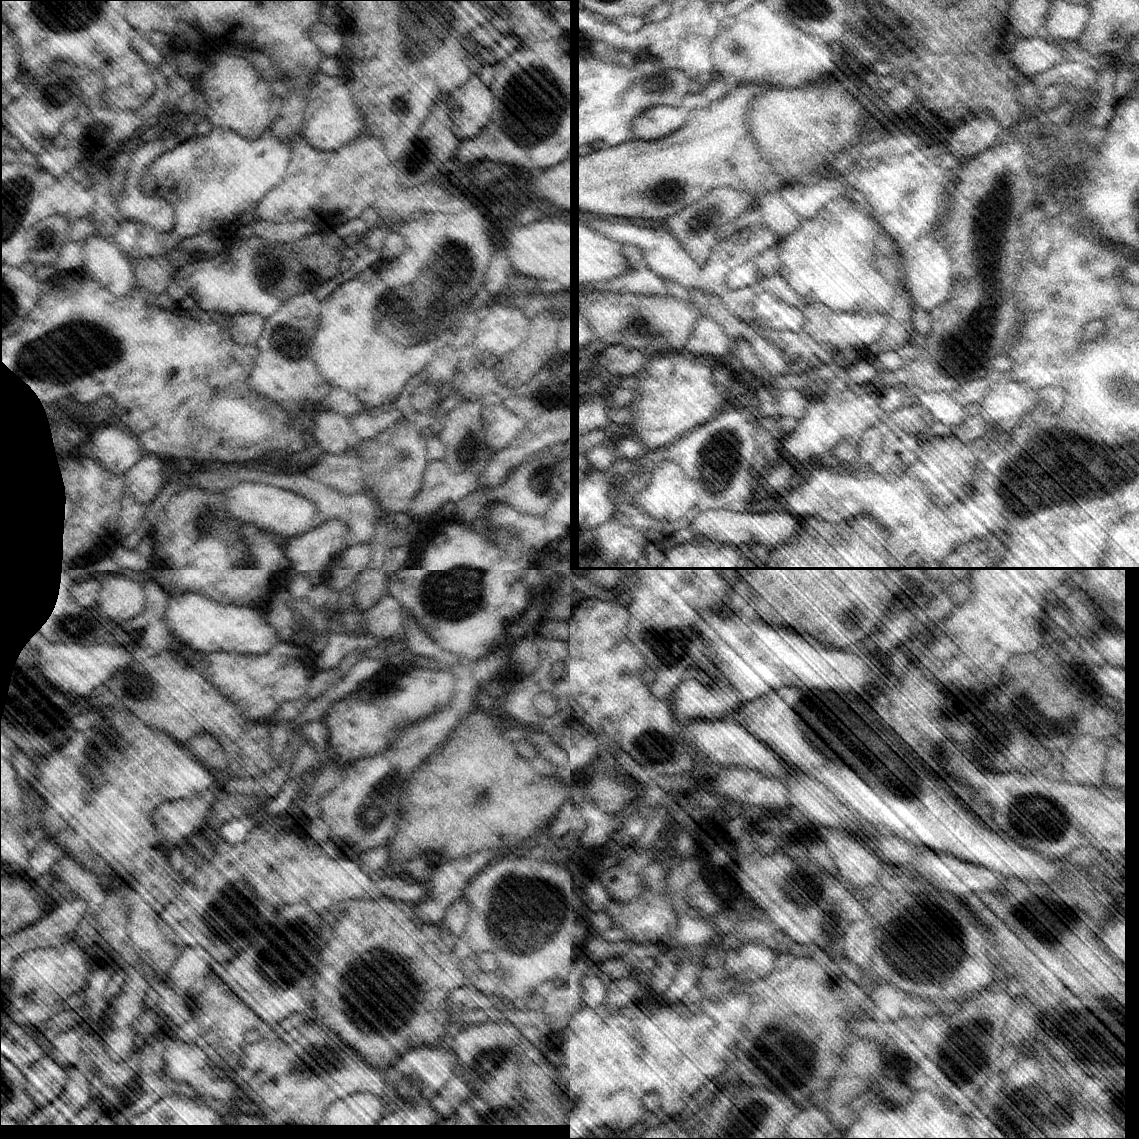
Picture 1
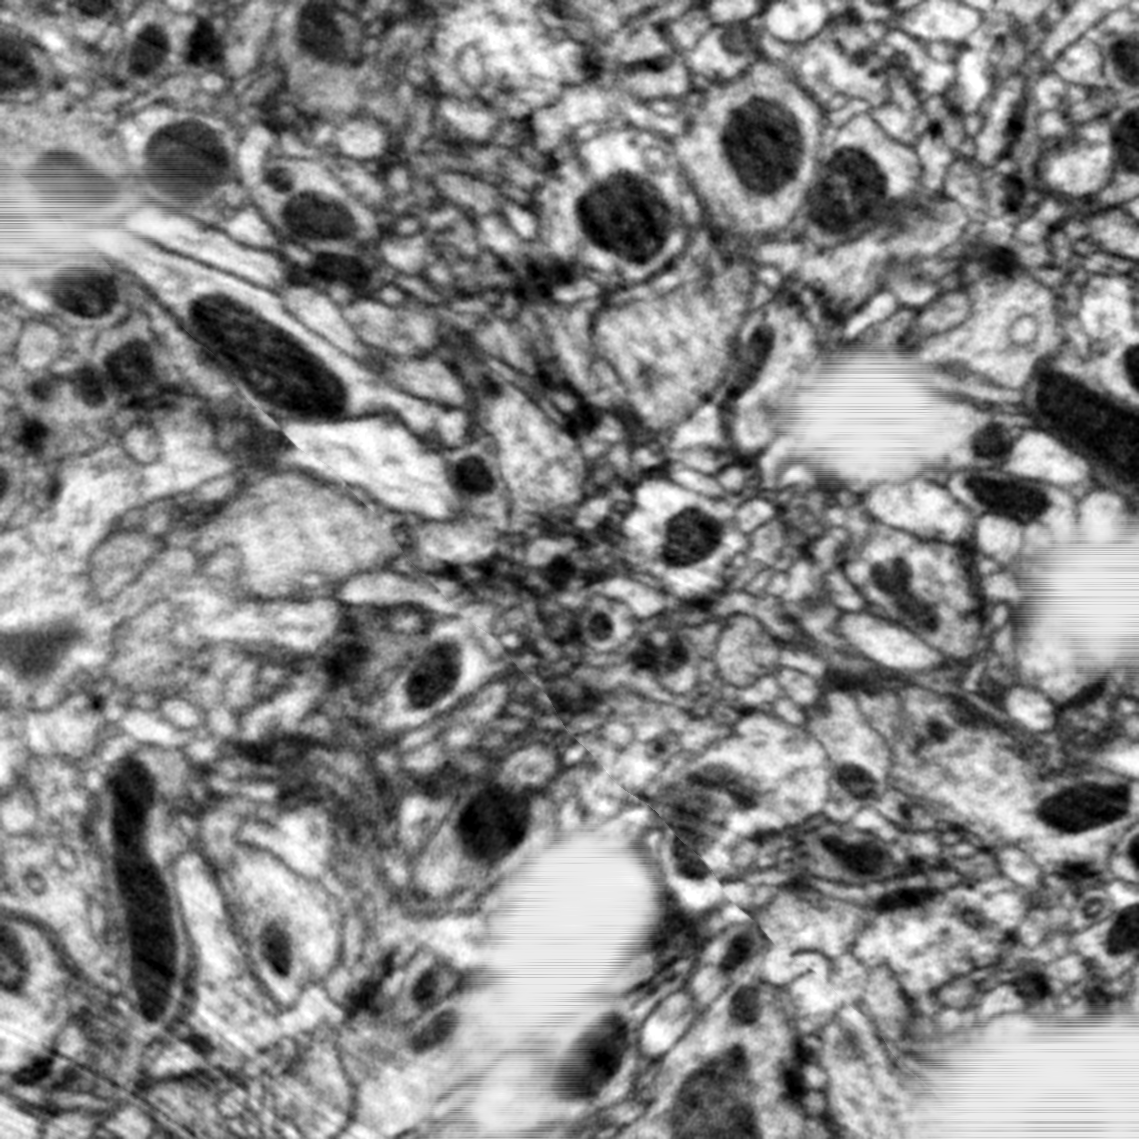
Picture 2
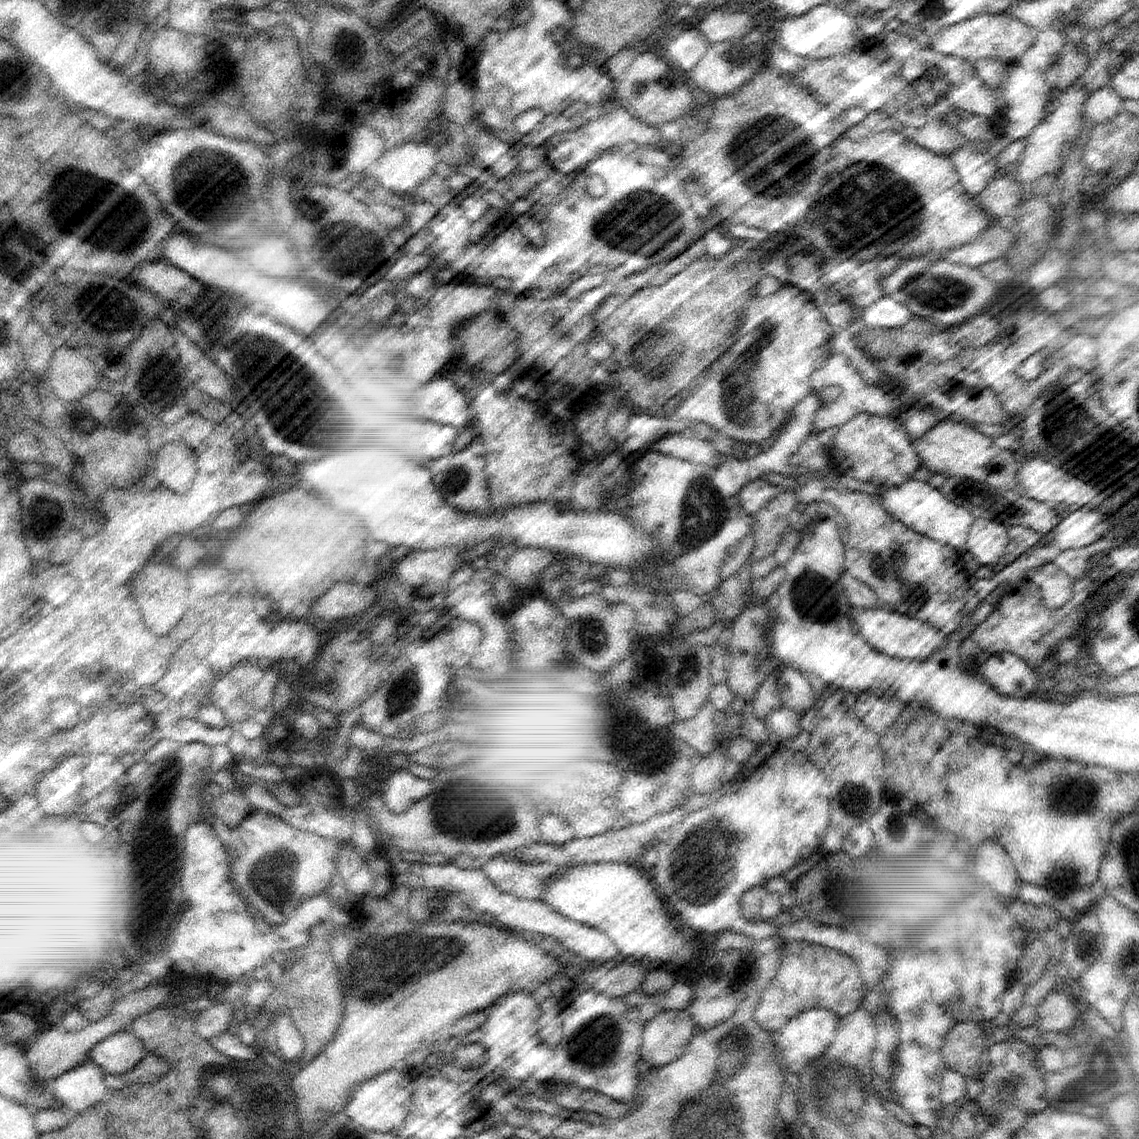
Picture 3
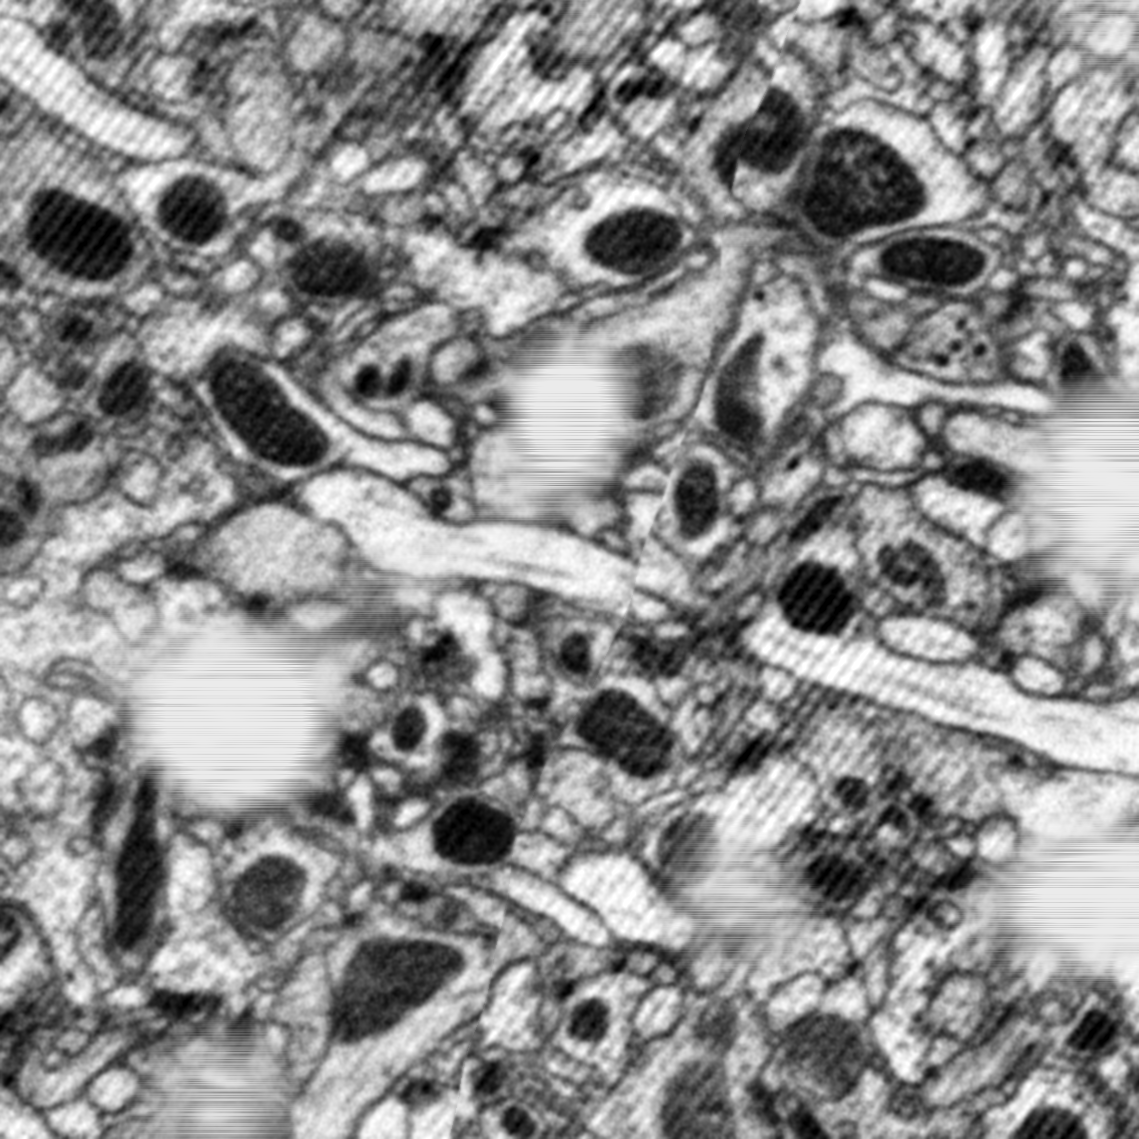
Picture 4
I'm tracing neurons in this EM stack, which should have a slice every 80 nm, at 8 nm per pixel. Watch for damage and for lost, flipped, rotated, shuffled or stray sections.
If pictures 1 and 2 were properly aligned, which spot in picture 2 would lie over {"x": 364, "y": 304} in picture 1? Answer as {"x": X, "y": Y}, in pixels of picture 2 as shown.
{"x": 780, "y": 801}

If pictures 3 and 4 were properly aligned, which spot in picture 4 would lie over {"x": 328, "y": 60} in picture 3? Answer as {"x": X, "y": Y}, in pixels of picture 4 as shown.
{"x": 314, "y": 79}

